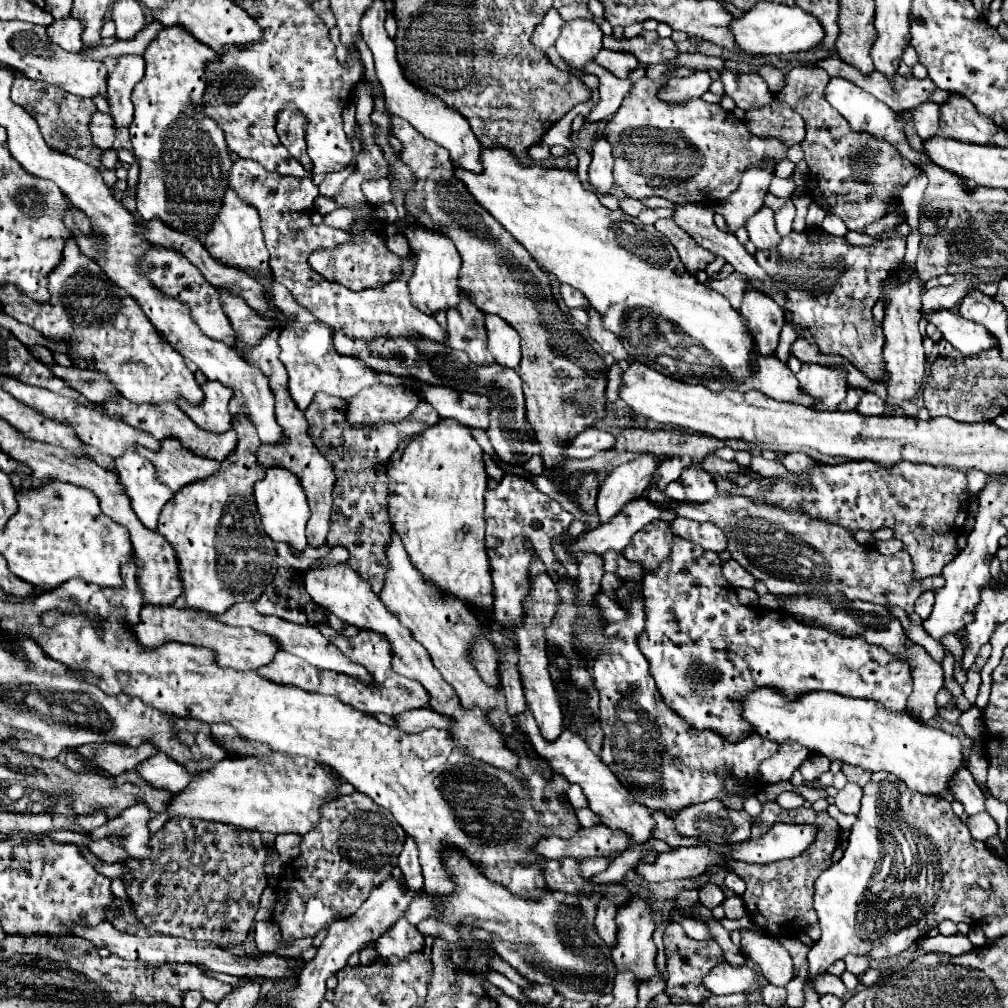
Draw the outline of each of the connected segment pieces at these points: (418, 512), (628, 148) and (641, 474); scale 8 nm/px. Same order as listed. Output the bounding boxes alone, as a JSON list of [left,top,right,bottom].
[[388,418,492,606],[604,78,788,206],[596,454,656,524]]

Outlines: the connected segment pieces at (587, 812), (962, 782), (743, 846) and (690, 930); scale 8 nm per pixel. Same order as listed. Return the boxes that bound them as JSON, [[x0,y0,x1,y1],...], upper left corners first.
[[575,807,600,827],[952,768,984,814],[728,824,816,862],[670,910,712,940]]

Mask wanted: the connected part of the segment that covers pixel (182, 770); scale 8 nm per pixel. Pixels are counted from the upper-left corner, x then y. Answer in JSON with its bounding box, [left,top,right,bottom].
[136,752,202,792]

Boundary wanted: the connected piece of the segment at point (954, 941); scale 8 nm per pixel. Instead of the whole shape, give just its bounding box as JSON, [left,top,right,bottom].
[917,934,972,954]

